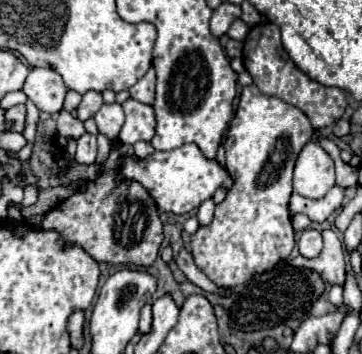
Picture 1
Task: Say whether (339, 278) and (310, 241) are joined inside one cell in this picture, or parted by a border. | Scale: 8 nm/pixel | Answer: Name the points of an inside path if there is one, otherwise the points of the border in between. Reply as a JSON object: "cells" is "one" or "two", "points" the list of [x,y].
{"cells":"two","points":[[296,254],[308,259],[317,258],[317,256],[319,256],[319,254],[321,253],[321,250],[323,250],[323,239],[321,236],[321,232]]}

